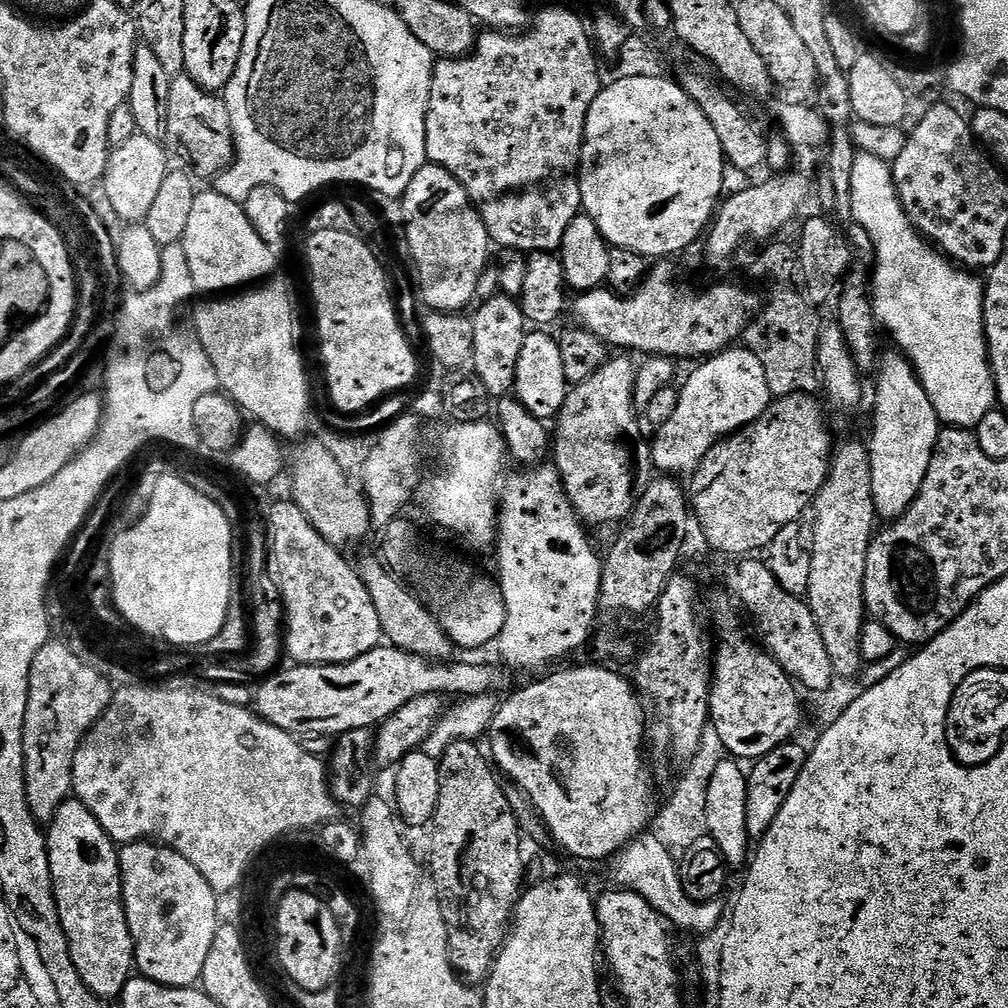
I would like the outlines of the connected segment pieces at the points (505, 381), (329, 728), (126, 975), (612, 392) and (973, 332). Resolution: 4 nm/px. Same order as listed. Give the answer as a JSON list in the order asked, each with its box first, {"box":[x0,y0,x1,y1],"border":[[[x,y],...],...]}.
[{"box":[471,294,526,398],"border":[[[503,294],[483,301],[477,312],[471,313],[474,326],[474,354],[471,367],[486,390],[499,398],[509,395],[516,387],[516,371],[518,370],[518,354],[522,351],[522,342],[526,335],[524,312],[520,308],[519,299]]]},{"box":[255,646,509,738],"border":[[[377,646],[374,650],[370,650],[366,654],[362,654],[358,658],[354,658],[350,662],[345,664],[296,664],[291,666],[283,672],[283,670],[277,670],[267,677],[263,681],[264,684],[259,689],[255,689],[255,711],[266,721],[270,722],[274,726],[278,726],[278,730],[283,732],[291,732],[293,736],[297,738],[307,737],[325,737],[325,738],[336,738],[341,733],[358,730],[360,727],[376,728],[377,726],[384,723],[385,720],[390,717],[402,707],[406,706],[414,698],[420,698],[423,695],[434,695],[436,693],[443,694],[445,697],[450,698],[461,698],[476,695],[486,695],[488,693],[503,693],[503,688],[508,684],[509,673],[505,671],[503,667],[491,668],[488,664],[456,664],[457,662],[433,662],[431,660],[424,660],[420,656],[415,656],[409,652],[404,652],[401,648],[394,648],[391,646]]]},{"box":[46,798,136,1002],"border":[[[75,798],[65,800],[62,806],[58,806],[58,814],[54,814],[52,823],[46,828],[47,849],[48,849],[48,865],[50,866],[50,874],[52,875],[52,892],[56,896],[56,909],[60,915],[62,922],[62,930],[68,939],[68,953],[74,962],[74,968],[81,975],[82,982],[86,984],[89,990],[96,996],[99,996],[104,1002],[115,1001],[126,986],[126,982],[132,979],[134,975],[134,965],[136,963],[136,944],[132,941],[130,934],[130,926],[128,919],[124,913],[124,891],[122,890],[122,874],[120,873],[120,854],[117,845],[106,834],[106,830],[102,830],[102,826],[98,822],[98,818],[94,818],[94,814],[90,814],[90,810]]]},{"box":[554,355,654,525],"border":[[[613,355],[586,382],[569,391],[554,428],[554,466],[560,471],[564,489],[576,508],[576,515],[585,525],[616,524],[627,521],[640,501],[640,496],[654,479],[652,445],[640,433],[640,420],[636,407],[637,365],[627,360],[627,355]]]},{"box":[852,152,998,429],"border":[[[860,152],[857,155],[853,168],[853,212],[852,219],[856,224],[860,223],[860,228],[866,235],[872,239],[872,244],[876,247],[876,268],[871,269],[871,299],[875,308],[876,319],[882,325],[883,331],[892,334],[892,340],[897,349],[903,355],[908,357],[913,368],[918,374],[922,386],[928,394],[930,394],[930,402],[934,402],[934,410],[939,414],[941,421],[945,425],[953,428],[975,429],[978,422],[982,422],[982,418],[986,418],[986,414],[990,414],[998,404],[996,394],[996,377],[992,375],[992,361],[988,355],[988,340],[984,336],[984,289],[985,281],[980,280],[979,275],[973,274],[971,271],[965,270],[963,267],[957,266],[953,261],[949,260],[943,252],[937,250],[925,237],[917,232],[915,226],[910,222],[910,218],[906,214],[906,210],[902,206],[902,202],[896,193],[896,183],[892,181],[891,167],[884,160],[879,160],[874,154]]]}]

